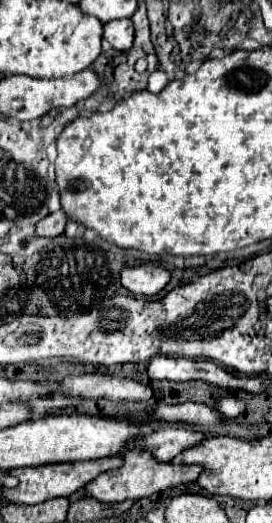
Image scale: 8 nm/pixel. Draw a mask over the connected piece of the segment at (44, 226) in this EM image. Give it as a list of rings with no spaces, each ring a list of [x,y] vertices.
[[[60,209],[56,213],[50,213],[48,217],[44,217],[38,225],[36,225],[36,233],[40,237],[56,237],[56,235],[62,235],[64,233],[64,227],[66,227],[66,213]]]

